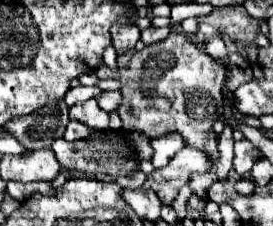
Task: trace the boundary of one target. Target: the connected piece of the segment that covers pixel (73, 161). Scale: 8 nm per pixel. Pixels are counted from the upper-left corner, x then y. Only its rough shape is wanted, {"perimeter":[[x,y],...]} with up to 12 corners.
{"perimeter":[[124,130],[56,140],[62,168],[130,176],[140,168]]}

